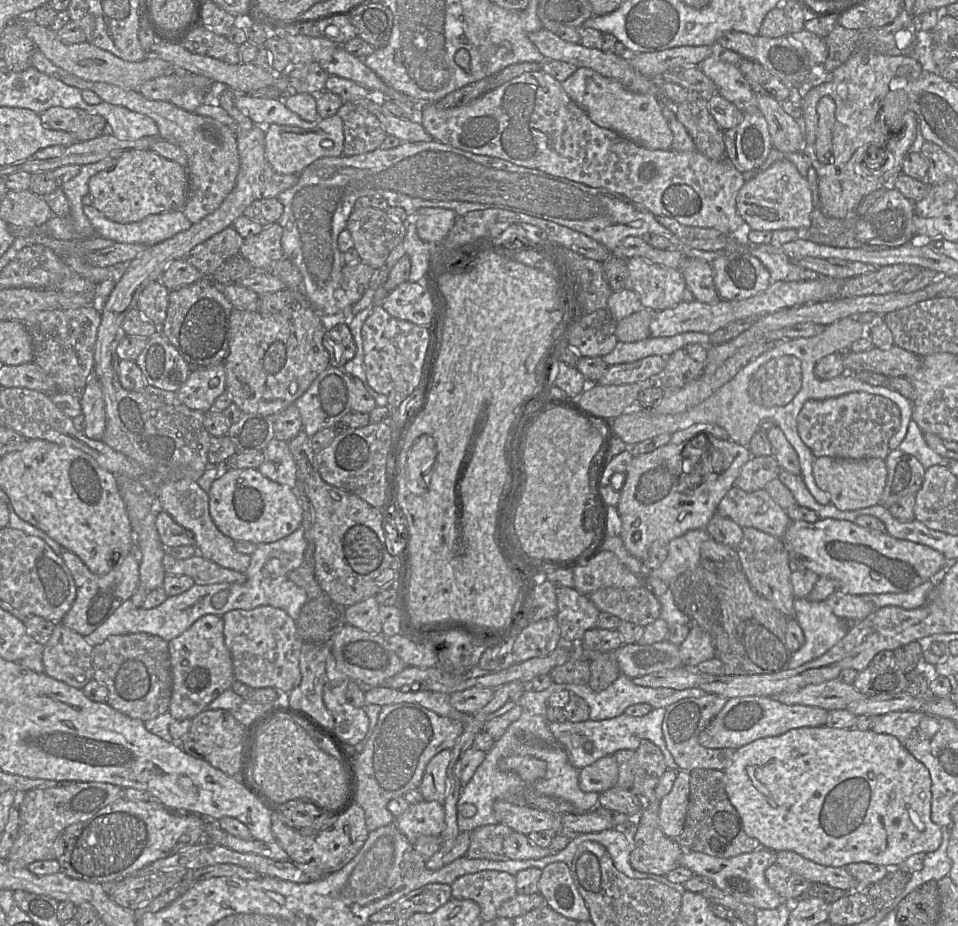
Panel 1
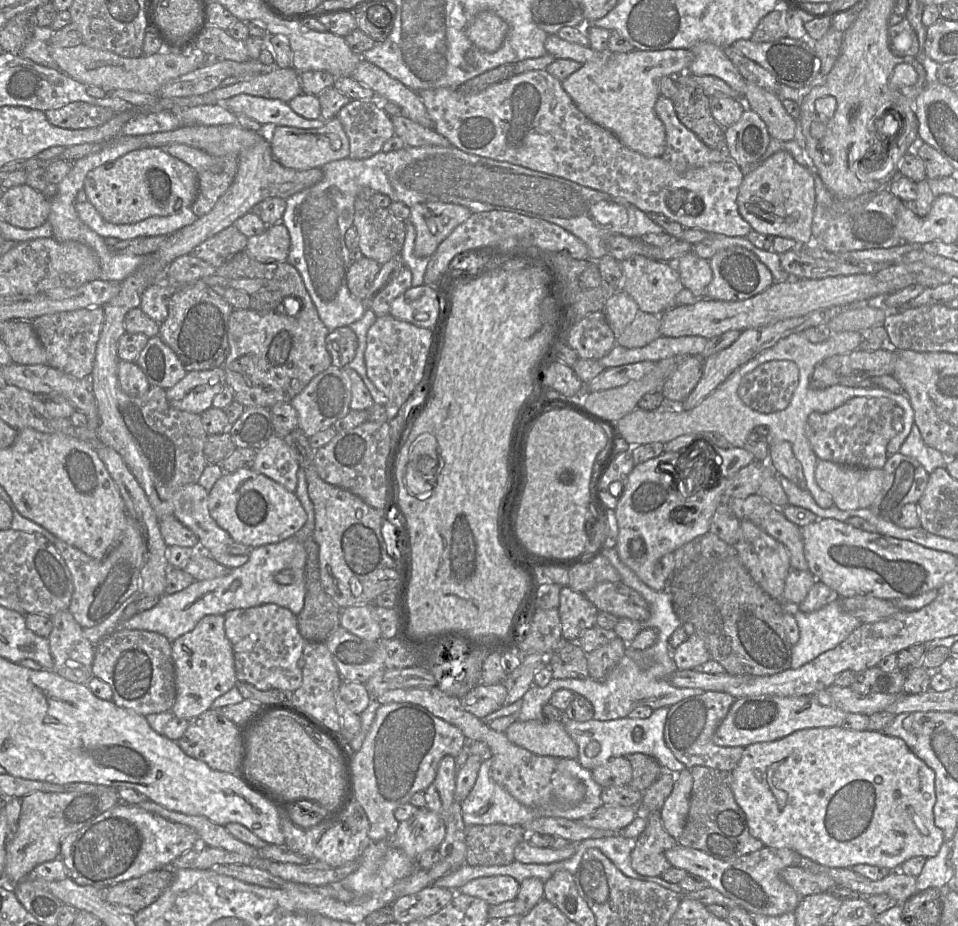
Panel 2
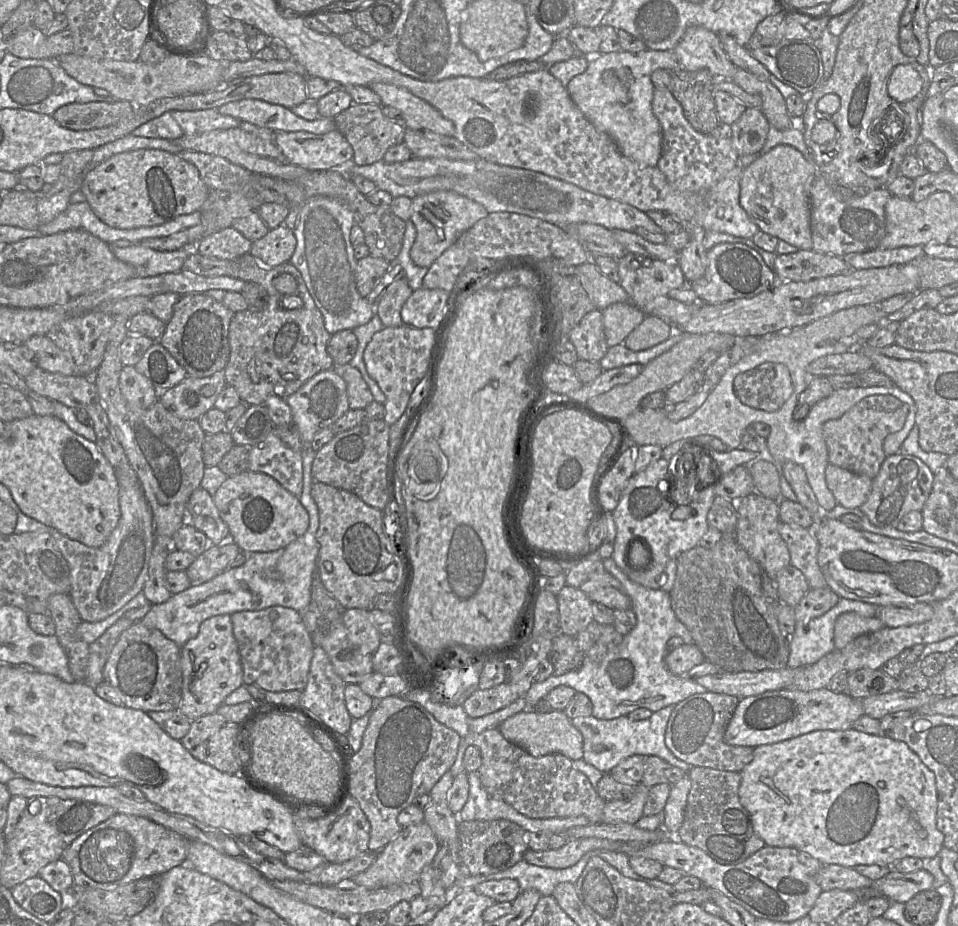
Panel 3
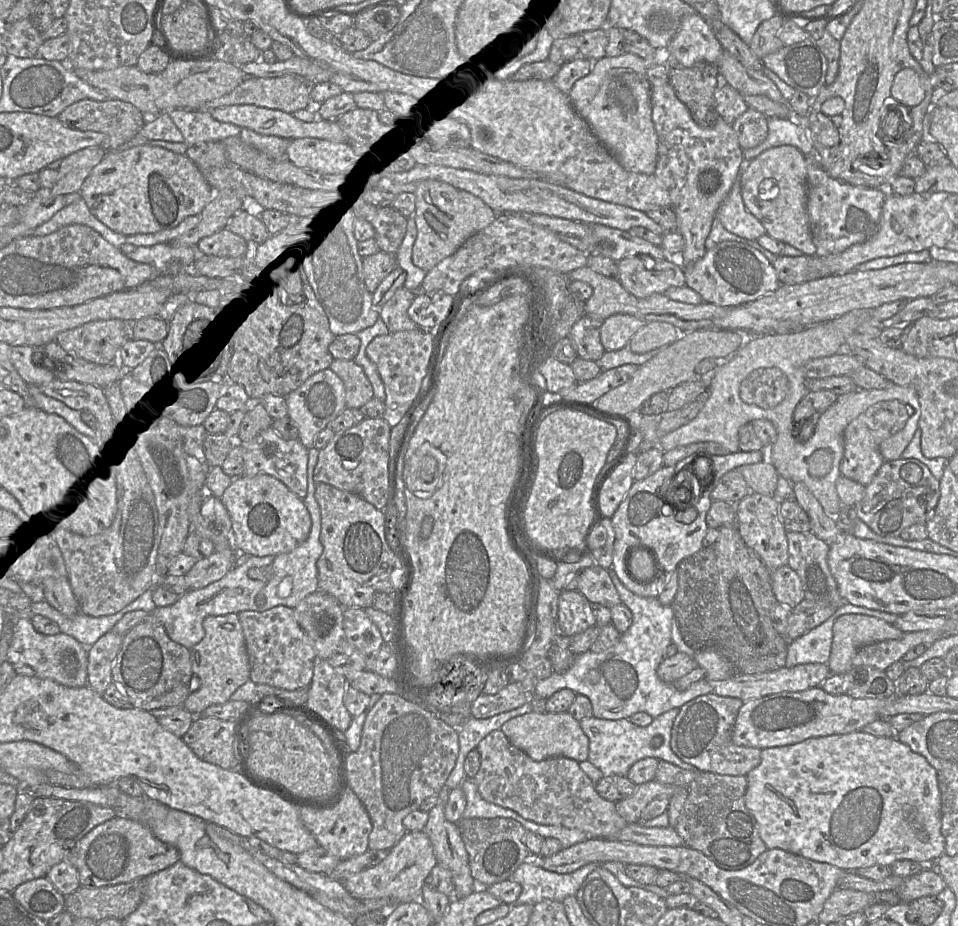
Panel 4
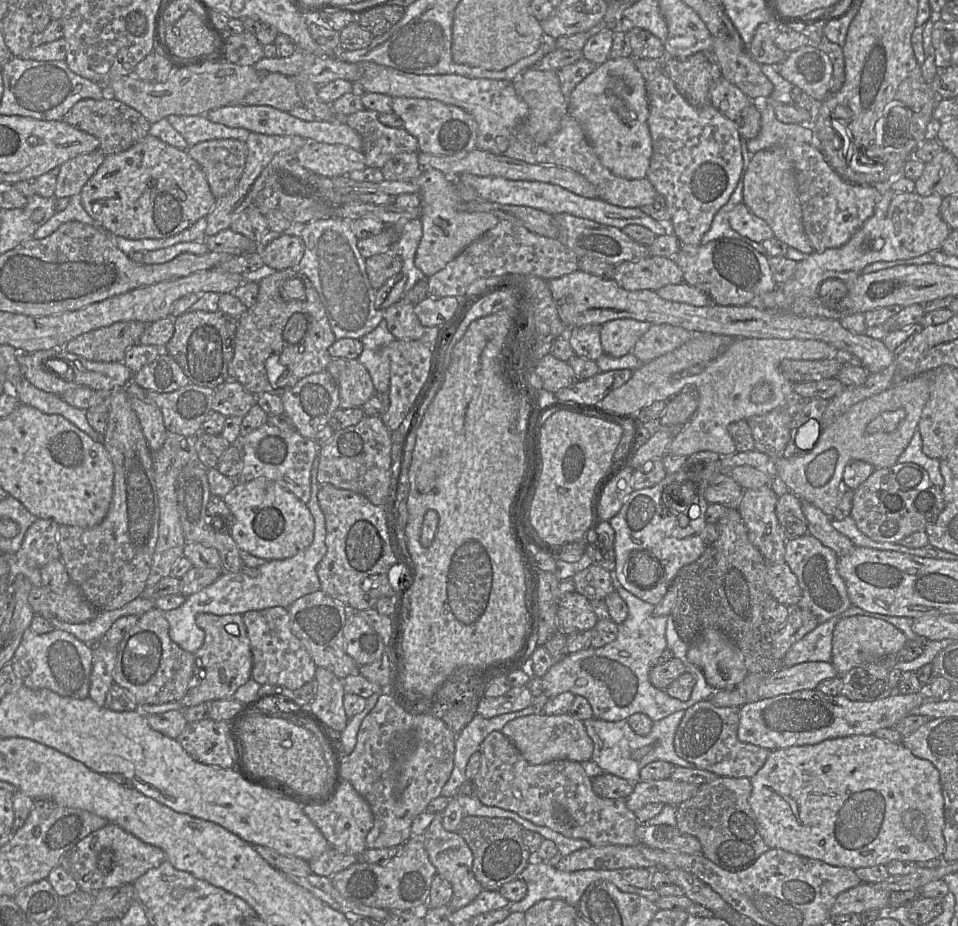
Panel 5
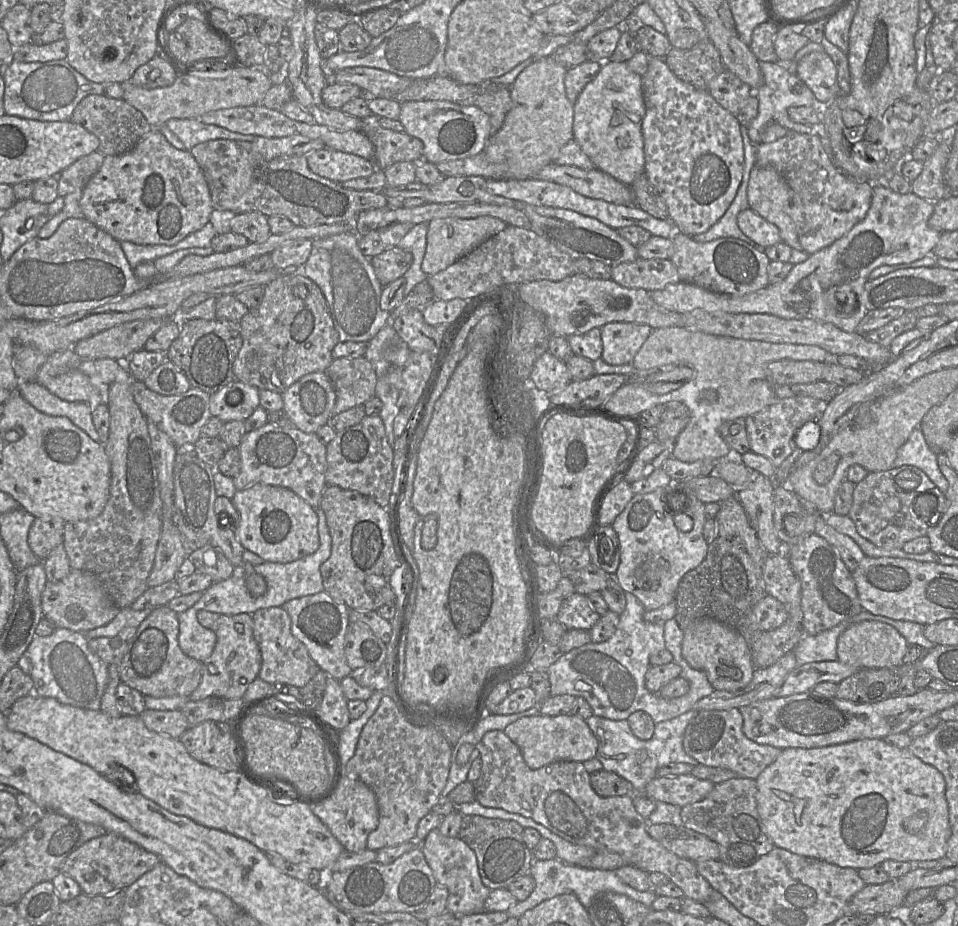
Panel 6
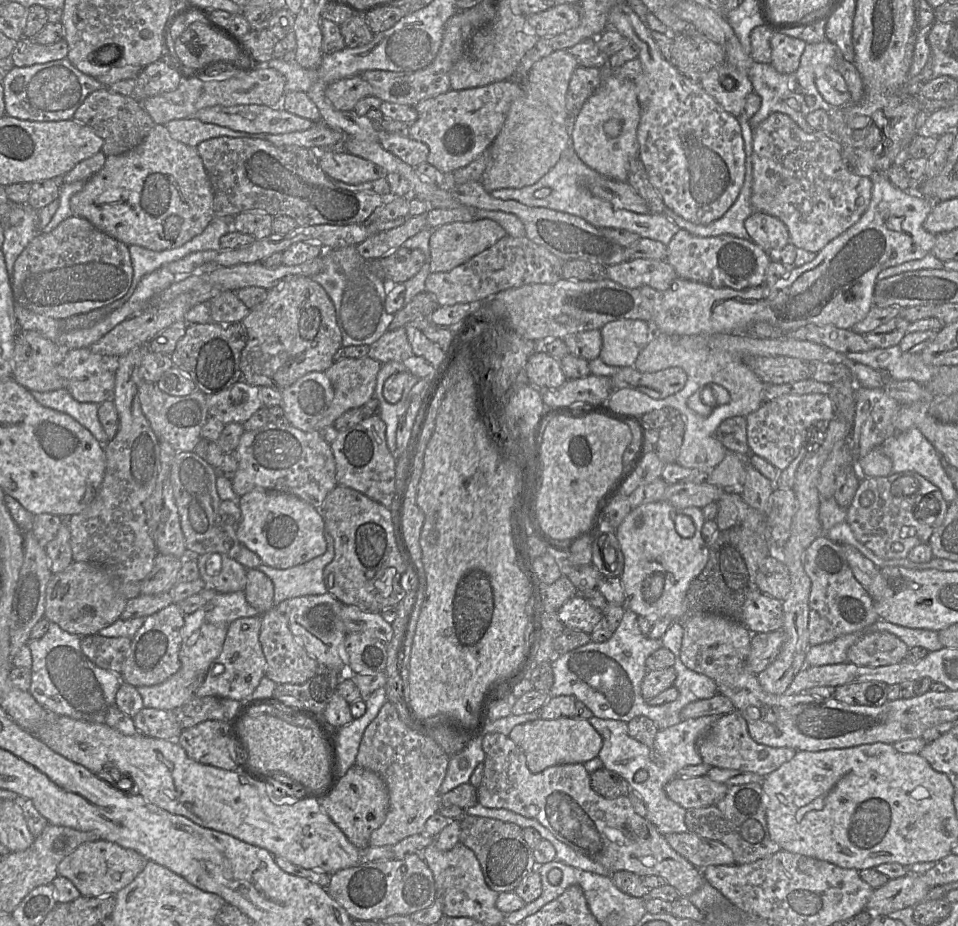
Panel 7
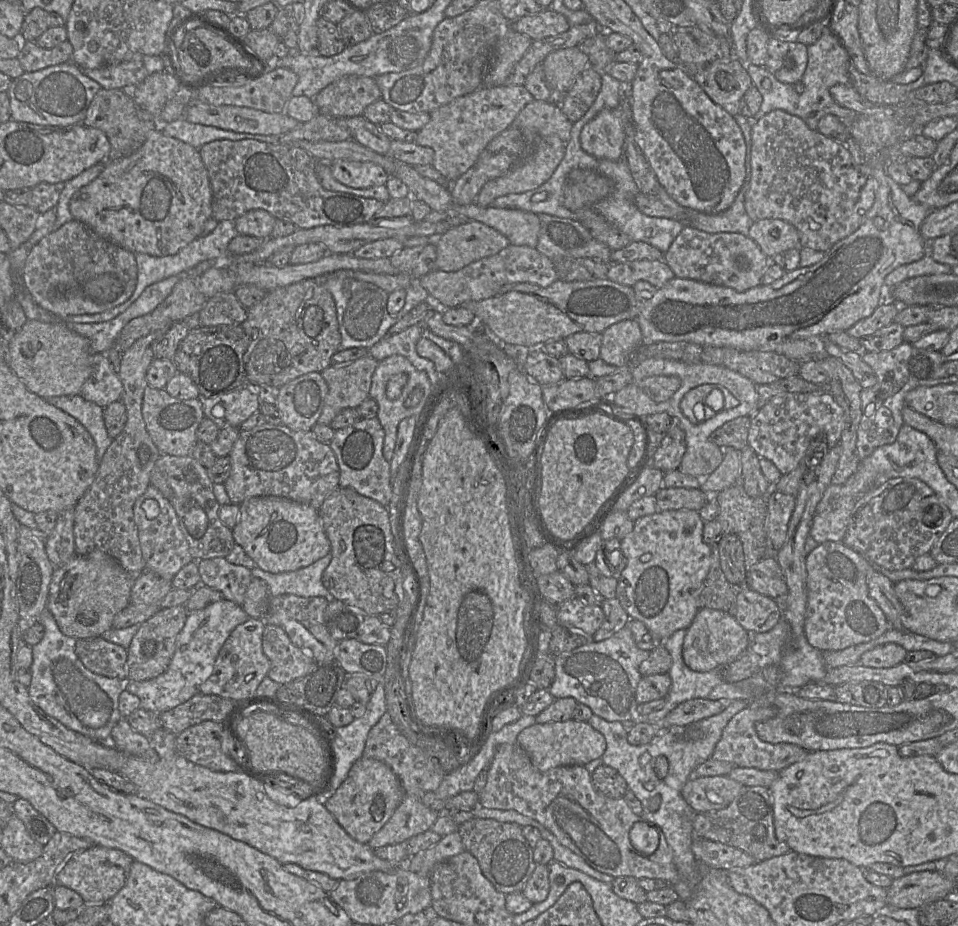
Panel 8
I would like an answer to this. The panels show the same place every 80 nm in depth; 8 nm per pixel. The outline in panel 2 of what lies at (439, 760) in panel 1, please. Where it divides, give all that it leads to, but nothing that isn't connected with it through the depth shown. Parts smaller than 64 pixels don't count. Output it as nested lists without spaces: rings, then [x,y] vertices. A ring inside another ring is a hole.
[[[455,757],[441,759],[434,781],[424,791],[426,808],[446,820],[455,800],[456,764]]]

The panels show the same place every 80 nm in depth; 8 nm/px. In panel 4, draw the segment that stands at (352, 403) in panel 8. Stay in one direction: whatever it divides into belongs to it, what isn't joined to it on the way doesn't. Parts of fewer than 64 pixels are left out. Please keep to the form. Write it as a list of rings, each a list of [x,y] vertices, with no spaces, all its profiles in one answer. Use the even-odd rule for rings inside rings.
[[[333,359],[329,369],[344,383],[348,408],[360,409],[374,397],[373,387],[363,368],[354,360]]]

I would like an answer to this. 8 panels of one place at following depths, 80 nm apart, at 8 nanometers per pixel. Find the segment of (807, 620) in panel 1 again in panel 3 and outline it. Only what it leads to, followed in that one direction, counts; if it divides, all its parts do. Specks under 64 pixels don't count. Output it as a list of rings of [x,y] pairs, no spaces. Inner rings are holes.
[[[846,598],[824,615],[812,619],[809,623],[799,623],[790,637],[790,655],[788,668],[805,667],[816,663],[826,654],[835,650],[834,627],[838,617],[847,612],[854,612],[863,617],[877,617],[876,606]]]

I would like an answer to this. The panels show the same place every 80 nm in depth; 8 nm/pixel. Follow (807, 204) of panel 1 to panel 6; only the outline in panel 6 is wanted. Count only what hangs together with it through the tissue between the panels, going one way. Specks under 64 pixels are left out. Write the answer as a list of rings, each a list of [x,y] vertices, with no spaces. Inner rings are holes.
[[[754,165],[750,173],[747,199],[751,210],[777,226],[782,242],[792,249],[803,250],[790,217],[792,191],[775,168]]]

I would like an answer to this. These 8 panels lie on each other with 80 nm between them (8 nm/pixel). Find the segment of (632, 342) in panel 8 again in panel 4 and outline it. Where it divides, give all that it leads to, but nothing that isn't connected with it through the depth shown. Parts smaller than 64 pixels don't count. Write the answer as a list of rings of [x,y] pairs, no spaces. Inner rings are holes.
[[[613,314],[603,320],[600,340],[605,351],[624,348],[646,321],[628,314]]]

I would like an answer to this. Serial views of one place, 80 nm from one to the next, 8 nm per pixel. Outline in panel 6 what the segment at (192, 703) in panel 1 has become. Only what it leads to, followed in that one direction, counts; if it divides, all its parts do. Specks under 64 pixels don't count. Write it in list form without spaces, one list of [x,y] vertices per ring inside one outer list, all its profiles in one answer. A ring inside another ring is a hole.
[[[200,610],[197,613],[197,621],[201,626],[215,632],[217,641],[211,656],[201,662],[201,682],[188,700],[200,701],[208,697],[242,699],[249,684],[258,677],[262,662],[259,646],[253,636],[252,615],[247,613],[224,615]],[[236,623],[243,624],[243,632],[236,631]]]

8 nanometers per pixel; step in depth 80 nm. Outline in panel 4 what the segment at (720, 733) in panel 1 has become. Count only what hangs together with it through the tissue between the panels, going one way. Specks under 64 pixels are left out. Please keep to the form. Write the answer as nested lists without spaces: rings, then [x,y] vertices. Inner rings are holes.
[[[820,686],[798,692],[781,692],[743,702],[735,720],[732,741],[738,746],[765,749],[802,742],[809,738],[848,734],[882,719],[881,707],[891,699],[855,699],[829,694]]]

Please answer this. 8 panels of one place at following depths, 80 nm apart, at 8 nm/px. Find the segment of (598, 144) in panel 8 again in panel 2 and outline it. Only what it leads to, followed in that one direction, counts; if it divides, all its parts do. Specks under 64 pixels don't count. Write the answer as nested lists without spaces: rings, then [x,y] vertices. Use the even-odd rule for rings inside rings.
[[[665,49],[659,51],[642,51],[633,50],[626,53],[599,53],[598,58],[588,61],[583,64],[583,66],[576,72],[571,74],[568,78],[561,82],[562,88],[569,95],[573,103],[577,108],[593,123],[599,125],[600,127],[612,132],[626,147],[634,150],[646,157],[657,157],[661,156],[665,149],[666,134],[665,128],[661,120],[655,113],[654,106],[657,98],[659,97],[658,82],[664,76],[677,76],[680,73],[685,73],[688,70],[689,65],[694,59],[694,54],[691,49]]]

